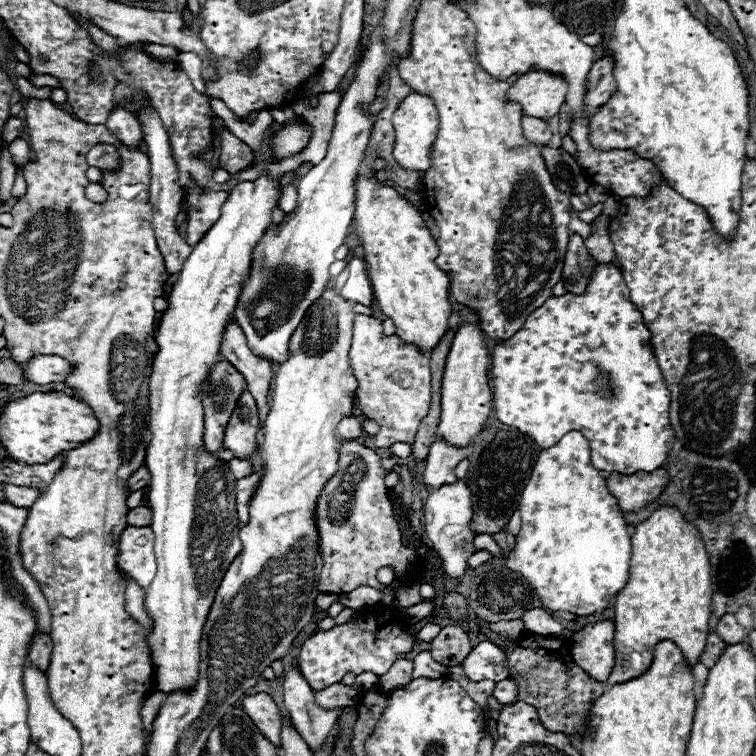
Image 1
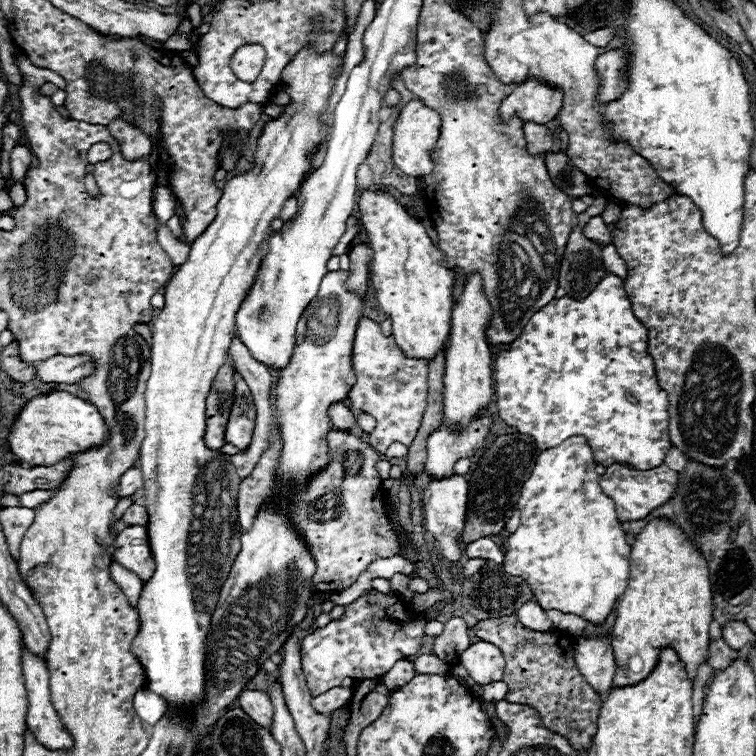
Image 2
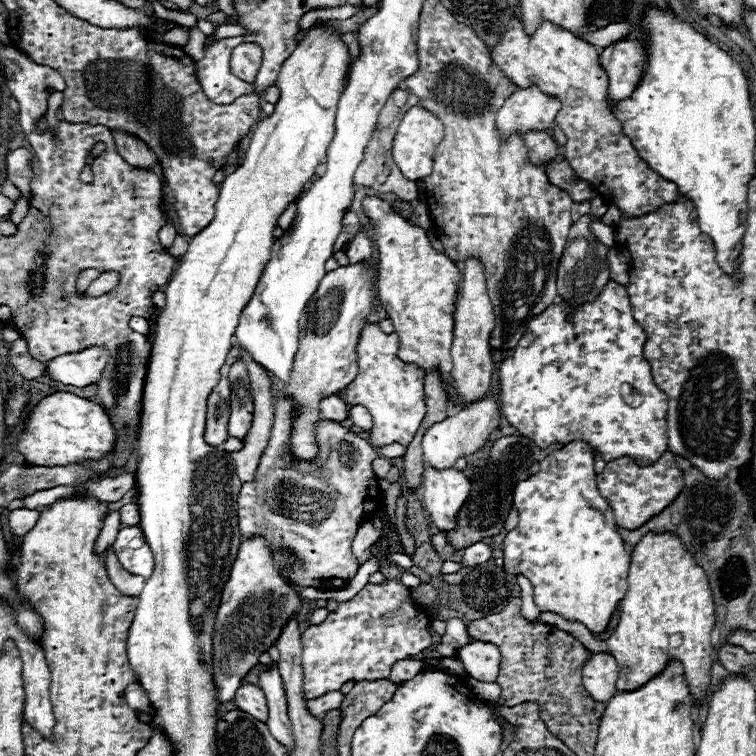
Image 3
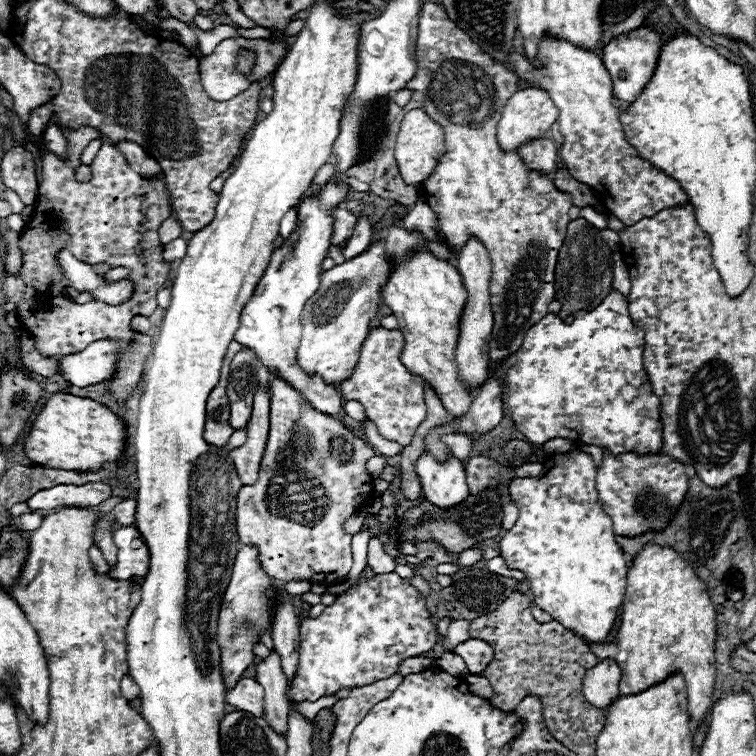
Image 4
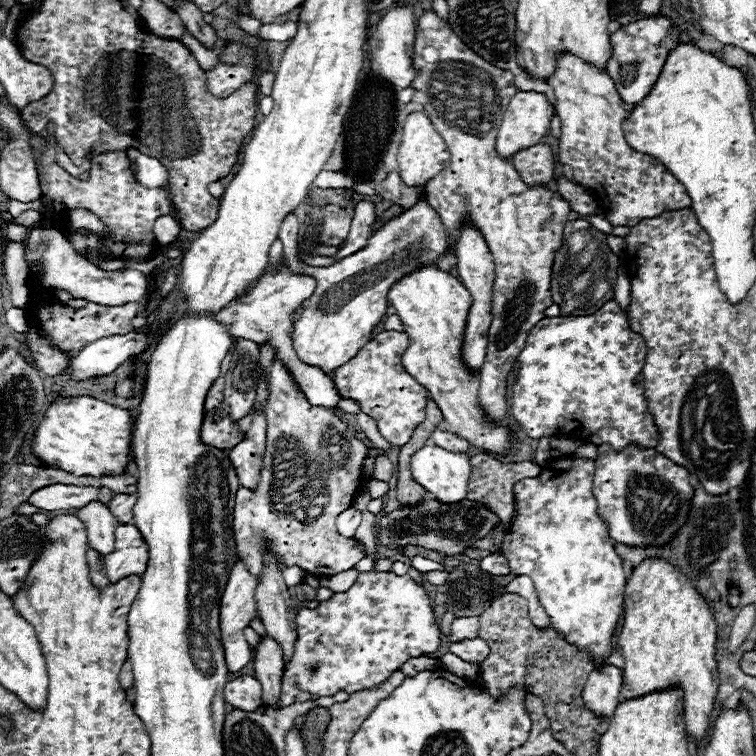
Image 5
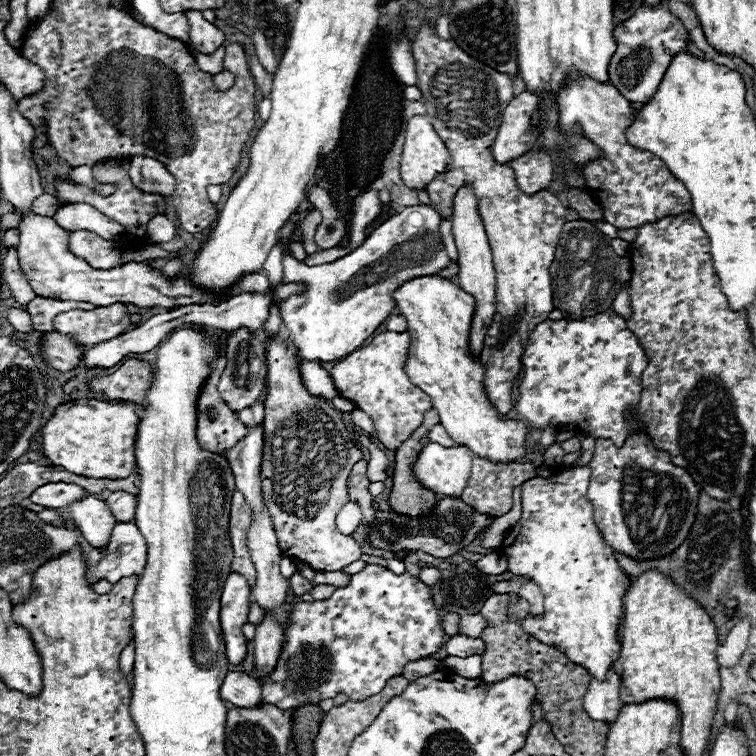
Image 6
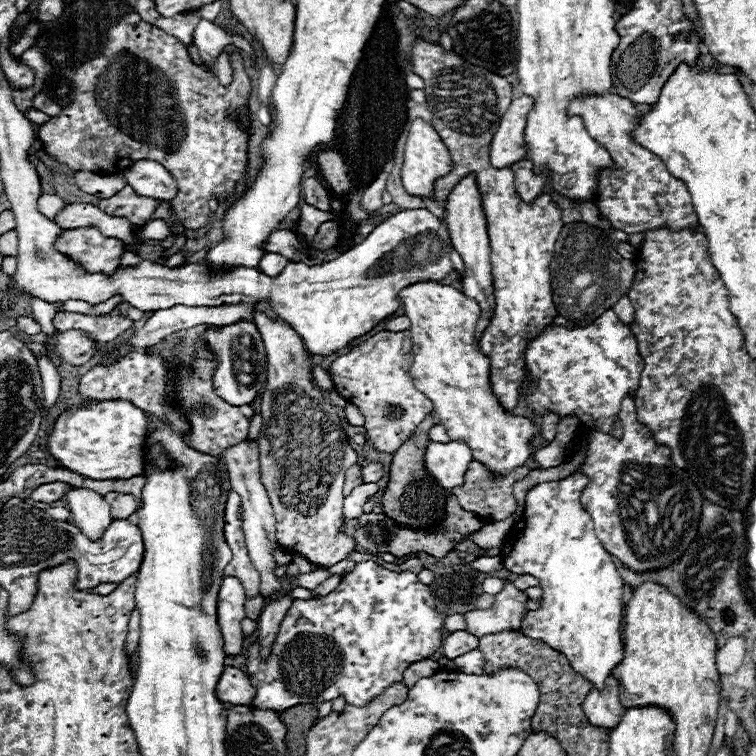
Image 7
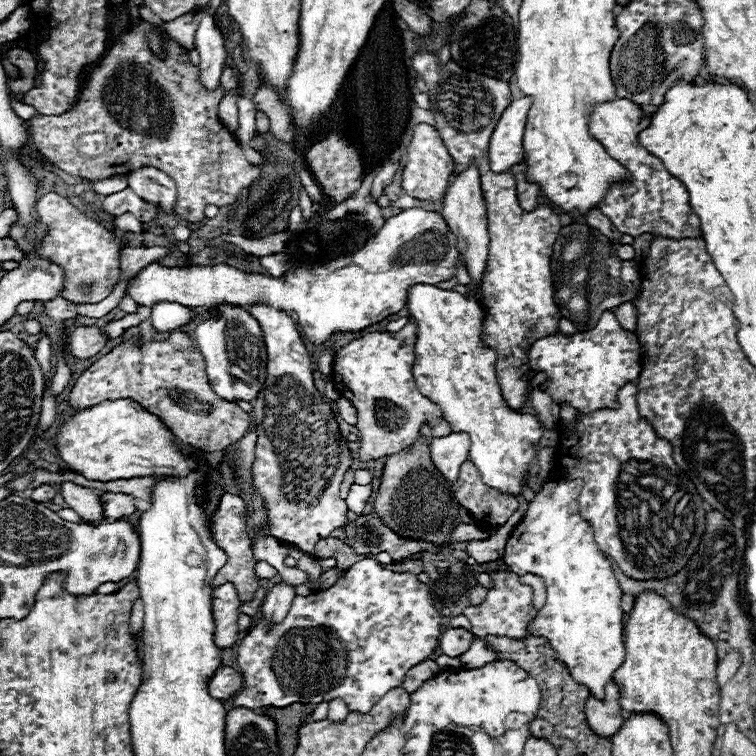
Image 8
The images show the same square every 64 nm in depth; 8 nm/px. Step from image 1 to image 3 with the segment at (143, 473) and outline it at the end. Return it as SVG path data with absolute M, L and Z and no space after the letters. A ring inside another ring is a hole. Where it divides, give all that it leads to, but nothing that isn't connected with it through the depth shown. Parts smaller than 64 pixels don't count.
M120 474L116 478L106 478L98 484L86 484L86 488L100 500L104 502L116 502L120 500L126 492L130 492L136 484L136 476L134 474Z

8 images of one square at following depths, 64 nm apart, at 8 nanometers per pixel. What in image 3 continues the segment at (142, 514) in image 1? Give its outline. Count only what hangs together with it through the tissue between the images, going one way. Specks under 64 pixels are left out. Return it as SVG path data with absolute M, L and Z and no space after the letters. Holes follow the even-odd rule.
M124 504L120 510L120 520L126 526L134 526L140 522L140 508L138 504Z

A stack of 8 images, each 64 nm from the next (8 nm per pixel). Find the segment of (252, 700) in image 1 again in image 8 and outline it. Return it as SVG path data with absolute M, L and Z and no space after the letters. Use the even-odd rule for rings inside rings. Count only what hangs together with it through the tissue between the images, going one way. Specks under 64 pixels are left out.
M230 666L218 668L218 672L208 682L208 692L216 700L232 700L244 688L242 674Z

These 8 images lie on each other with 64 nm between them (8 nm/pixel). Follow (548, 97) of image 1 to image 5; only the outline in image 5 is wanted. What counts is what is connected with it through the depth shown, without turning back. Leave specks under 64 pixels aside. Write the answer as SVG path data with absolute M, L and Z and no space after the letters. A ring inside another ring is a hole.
M528 90L528 92L516 92L510 98L510 104L508 104L508 108L504 112L502 124L498 128L496 152L502 158L510 158L510 156L514 156L520 150L538 144L546 136L546 132L550 128L550 122L552 122L552 116L554 116L554 106L548 102L546 94L532 92L532 90Z

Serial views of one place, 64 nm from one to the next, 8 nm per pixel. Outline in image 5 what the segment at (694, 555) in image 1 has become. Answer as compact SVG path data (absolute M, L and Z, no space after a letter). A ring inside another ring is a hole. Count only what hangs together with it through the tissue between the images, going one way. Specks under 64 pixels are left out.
M644 558L630 574L626 592L624 592L624 614L630 616L628 626L618 636L614 652L608 656L608 662L622 670L622 698L638 698L654 690L664 690L668 686L680 684L684 688L684 722L692 738L702 740L710 726L710 714L714 708L718 692L718 668L716 668L716 632L718 624L714 614L704 600L704 596L690 584L688 576L674 568L664 558Z

